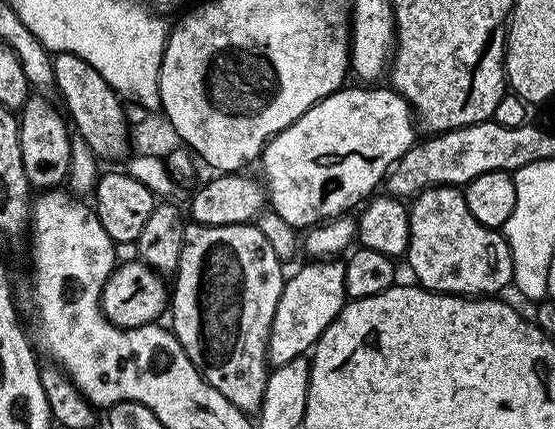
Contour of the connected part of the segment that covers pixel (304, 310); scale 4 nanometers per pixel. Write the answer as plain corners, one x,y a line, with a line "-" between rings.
308,260
305,263
297,274
287,275
278,308
274,308
274,320
268,337
268,361
272,366
305,357
349,301
343,261

